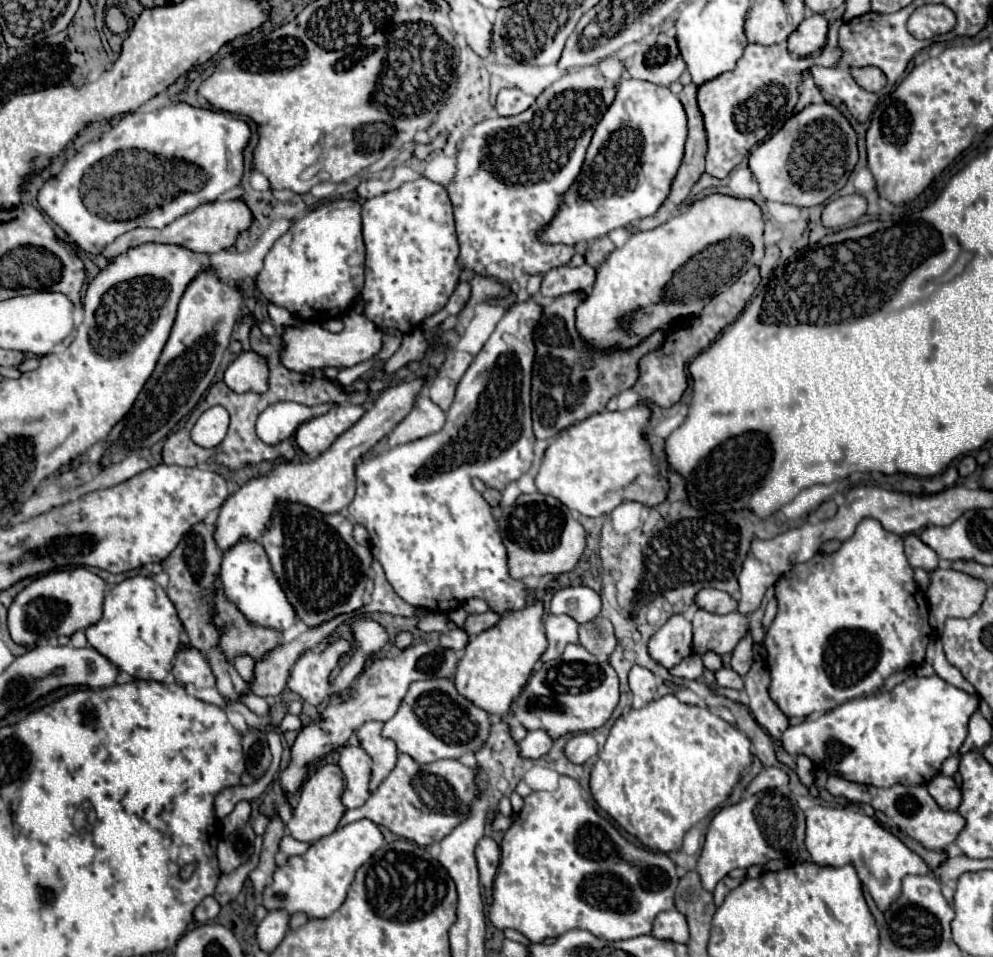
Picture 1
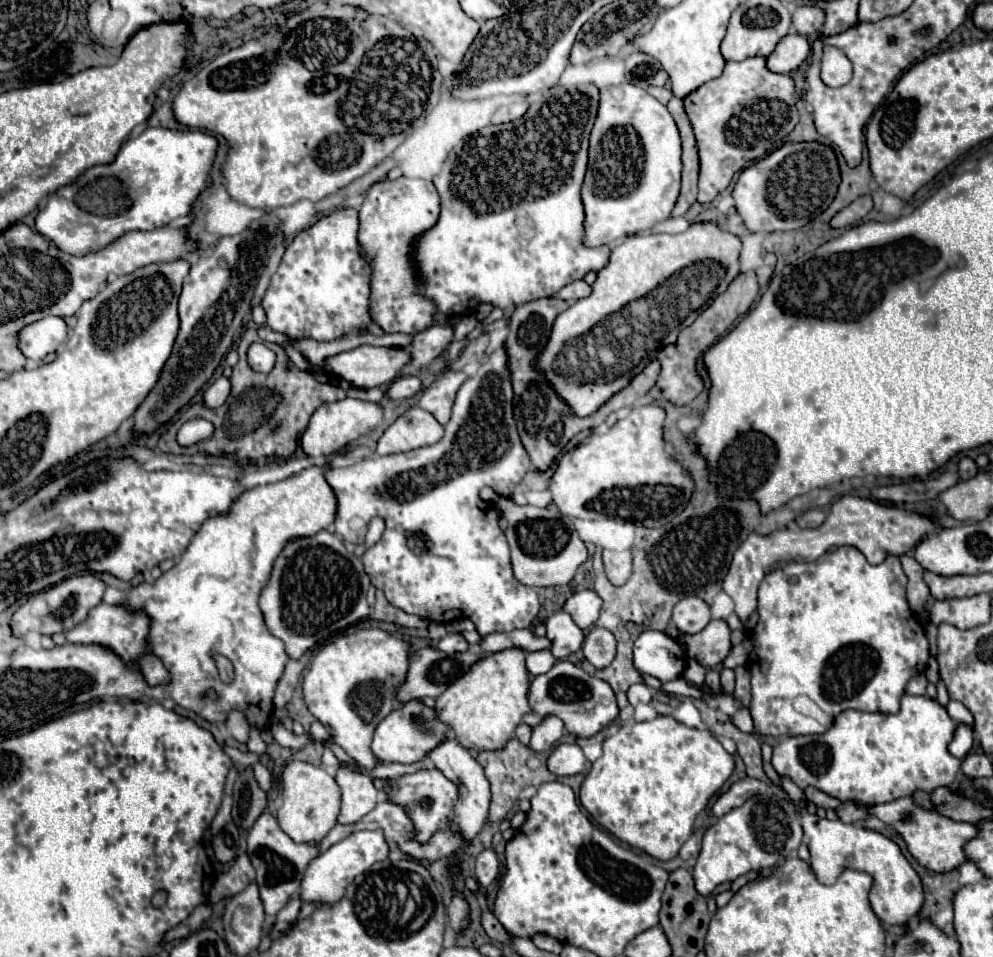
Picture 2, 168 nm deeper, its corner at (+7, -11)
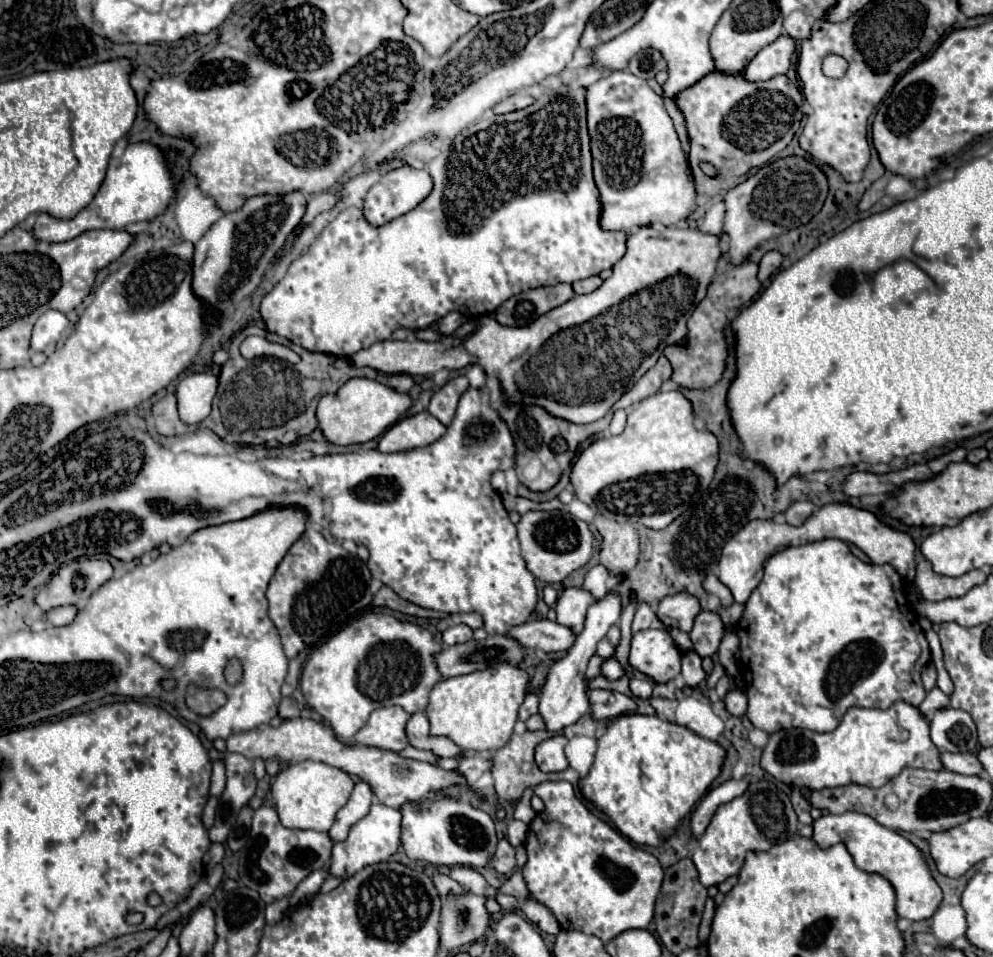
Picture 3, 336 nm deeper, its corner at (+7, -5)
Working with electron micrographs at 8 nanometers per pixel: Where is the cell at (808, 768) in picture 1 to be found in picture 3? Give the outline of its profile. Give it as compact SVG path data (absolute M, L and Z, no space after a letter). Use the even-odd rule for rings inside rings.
M841 813L841 815L823 815L813 823L813 839L821 847L831 847L835 843L845 843L849 853L855 859L855 865L867 873L877 873L891 881L897 893L897 913L899 917L907 917L911 921L929 919L935 909L939 907L943 893L933 879L927 861L923 859L921 851L897 831L891 831L879 825L875 819L863 813Z

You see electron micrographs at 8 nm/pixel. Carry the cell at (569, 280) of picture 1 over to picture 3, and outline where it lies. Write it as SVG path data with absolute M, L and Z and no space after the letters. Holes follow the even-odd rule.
M599 275L597 277L587 277L587 279L581 279L581 281L575 281L573 289L575 289L577 295L585 295L585 293L595 291L601 283L603 283L603 279Z

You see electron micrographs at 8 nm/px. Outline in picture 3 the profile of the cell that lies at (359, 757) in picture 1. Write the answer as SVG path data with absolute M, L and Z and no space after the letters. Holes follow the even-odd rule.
M359 781L349 797L349 801L337 811L337 819L333 827L329 829L329 837L339 843L345 841L349 835L349 829L369 813L369 807L373 803L373 791L365 781Z

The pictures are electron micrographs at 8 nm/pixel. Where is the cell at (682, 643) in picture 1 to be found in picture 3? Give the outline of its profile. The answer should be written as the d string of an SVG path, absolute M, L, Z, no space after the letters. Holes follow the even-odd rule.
M645 629L631 639L629 663L655 683L667 683L681 673L681 651L665 629Z

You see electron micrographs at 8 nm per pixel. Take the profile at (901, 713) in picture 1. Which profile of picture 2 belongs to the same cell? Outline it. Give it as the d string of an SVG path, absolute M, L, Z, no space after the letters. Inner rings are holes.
M903 695L901 709L895 715L847 709L839 713L833 725L821 735L795 735L781 739L773 749L771 763L779 775L791 777L801 789L815 787L841 801L859 801L869 805L887 803L905 795L913 795L915 791L933 791L935 787L955 783L961 761L955 759L947 749L955 729L957 723L935 699L927 695Z

